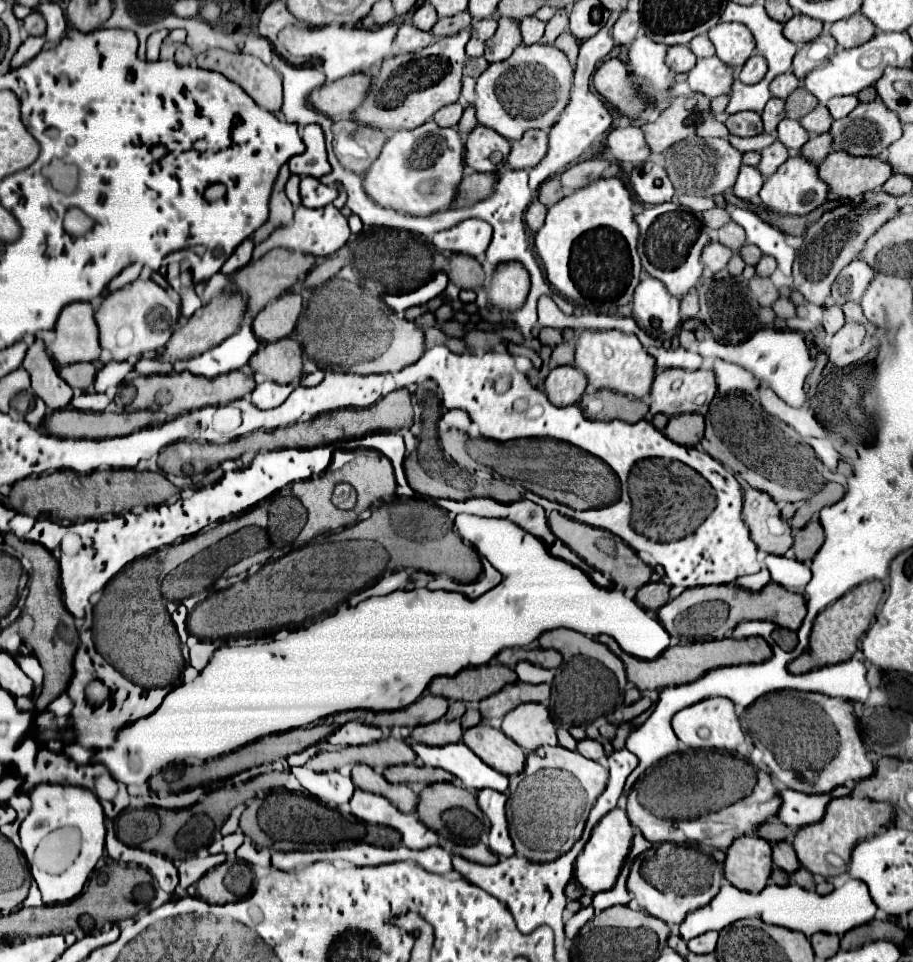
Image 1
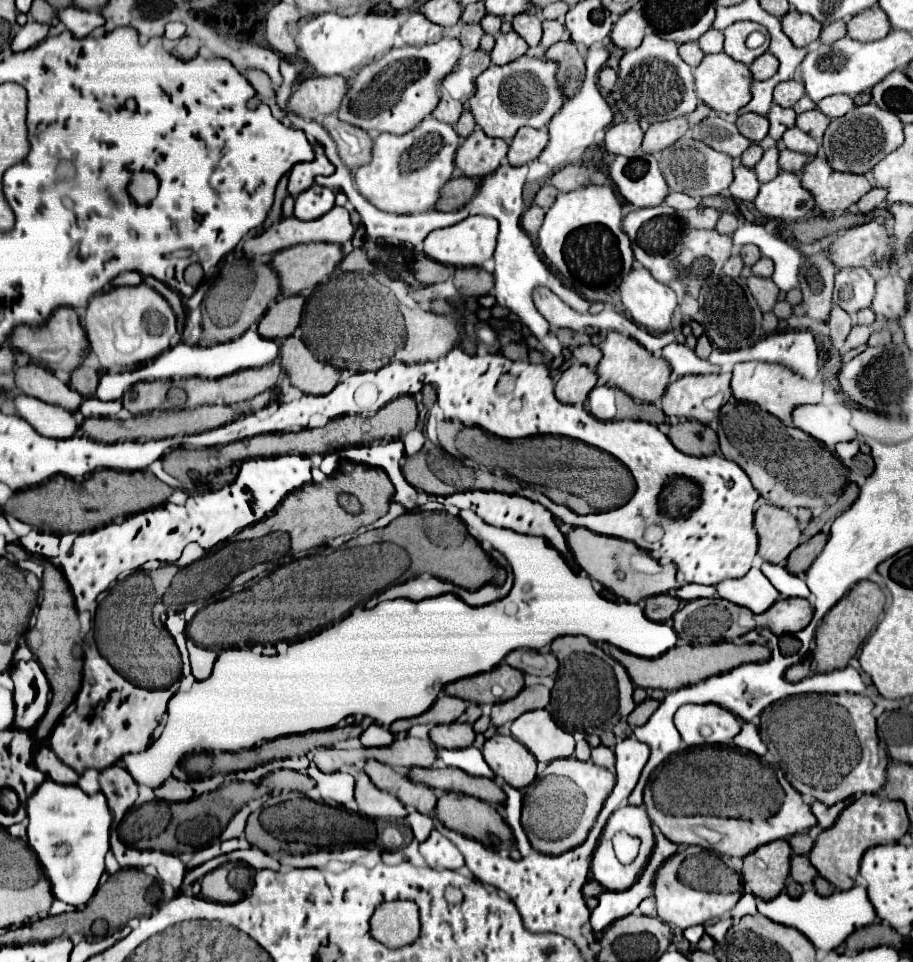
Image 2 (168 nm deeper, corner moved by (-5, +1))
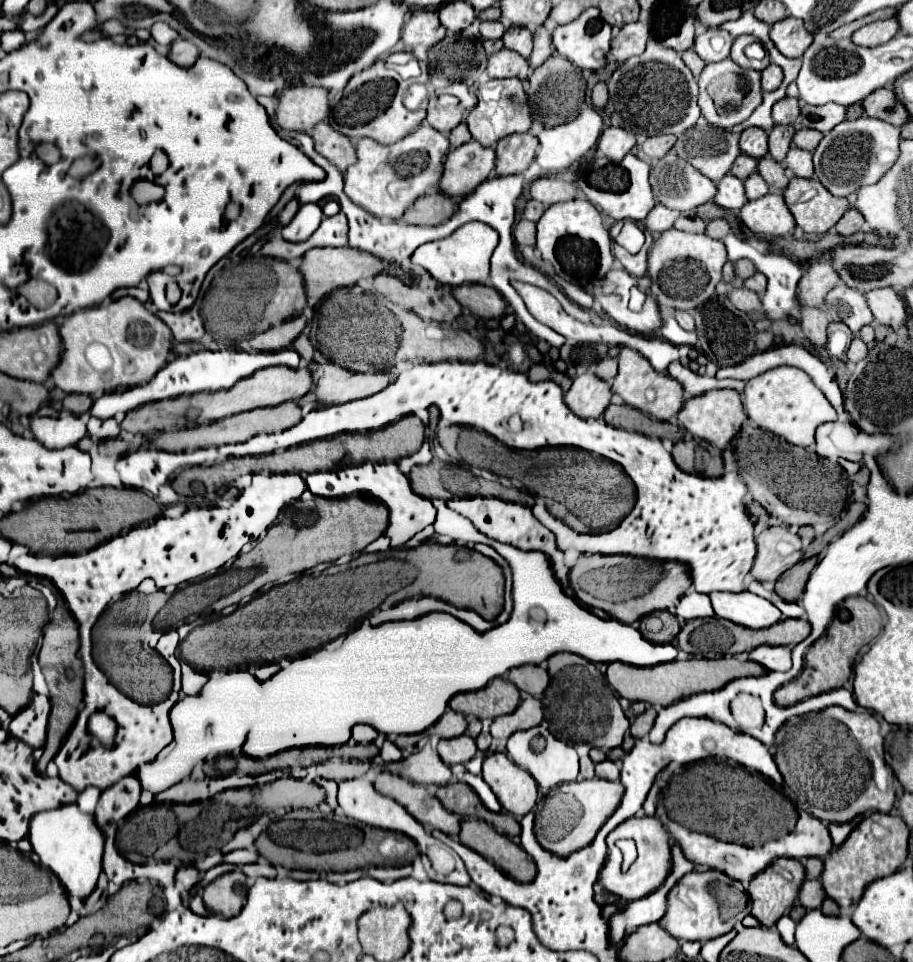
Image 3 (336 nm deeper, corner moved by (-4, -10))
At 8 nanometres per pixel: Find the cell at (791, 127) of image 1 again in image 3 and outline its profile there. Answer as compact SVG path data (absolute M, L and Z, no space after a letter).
M791 147L787 157L785 157L785 167L795 175L795 177L803 177L809 179L813 177L813 161L811 161L811 153Z

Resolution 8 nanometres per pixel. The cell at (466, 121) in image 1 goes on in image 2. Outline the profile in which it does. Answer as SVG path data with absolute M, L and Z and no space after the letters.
M464 110L464 114L460 116L460 120L454 124L454 130L458 132L458 136L466 138L466 136L470 136L474 132L474 128L476 128L476 120L474 120L472 112Z

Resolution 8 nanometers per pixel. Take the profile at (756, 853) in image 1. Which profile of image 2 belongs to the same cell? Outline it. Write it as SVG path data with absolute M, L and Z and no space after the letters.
M774 840L744 856L744 886L748 886L756 896L764 900L778 896L790 872L790 852L792 850L786 840Z

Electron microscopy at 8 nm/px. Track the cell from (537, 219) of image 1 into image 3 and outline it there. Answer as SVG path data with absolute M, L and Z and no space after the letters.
M521 219L517 225L515 225L515 231L513 231L513 237L517 241L519 247L535 247L535 223L533 221L527 221L527 219Z

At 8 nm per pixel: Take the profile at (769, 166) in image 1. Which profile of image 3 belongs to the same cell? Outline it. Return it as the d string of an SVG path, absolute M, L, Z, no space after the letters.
M759 173L749 175L749 177L743 181L743 185L745 185L745 197L747 197L749 201L753 201L753 199L763 197L763 195L769 193L769 187L763 183L763 177L761 177Z

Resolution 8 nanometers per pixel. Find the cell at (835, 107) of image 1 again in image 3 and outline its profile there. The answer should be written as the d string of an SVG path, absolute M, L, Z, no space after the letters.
M827 103L823 107L801 105L801 115L803 115L803 127L829 133L837 123L845 119L845 107L841 107L839 103Z

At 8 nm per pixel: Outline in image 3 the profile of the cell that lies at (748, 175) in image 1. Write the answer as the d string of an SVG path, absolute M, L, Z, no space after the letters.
M731 173L725 175L725 179L721 179L717 183L717 195L713 199L719 207L723 209L731 209L731 211L739 211L745 203L745 189L743 189L743 181L739 181L737 177L733 177Z

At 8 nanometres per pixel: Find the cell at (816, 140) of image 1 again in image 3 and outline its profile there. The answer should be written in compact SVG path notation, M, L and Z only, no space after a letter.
M765 155L763 159L759 159L759 163L757 163L757 173L765 179L765 183L767 183L771 189L777 189L777 191L781 191L781 189L789 183L789 179L787 179L785 173L783 173L783 165L777 163L771 155Z

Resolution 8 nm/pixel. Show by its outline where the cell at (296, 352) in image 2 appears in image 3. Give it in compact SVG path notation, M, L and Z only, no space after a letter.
M335 365L335 377L323 375L315 383L315 395L323 405L339 405L353 399L365 399L367 395L375 395L377 391L385 389L393 381L393 377L395 375L389 371L353 373Z

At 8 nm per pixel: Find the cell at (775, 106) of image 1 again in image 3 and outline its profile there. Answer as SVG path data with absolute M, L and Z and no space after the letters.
M777 125L773 127L773 131L769 133L769 155L783 163L789 147L791 147L791 139L795 135L795 129L793 125Z

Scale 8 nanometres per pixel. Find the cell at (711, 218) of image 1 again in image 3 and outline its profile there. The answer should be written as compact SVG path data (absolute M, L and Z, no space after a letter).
M679 217L675 221L675 227L681 231L691 231L691 233L703 233L705 231L705 221L699 217Z

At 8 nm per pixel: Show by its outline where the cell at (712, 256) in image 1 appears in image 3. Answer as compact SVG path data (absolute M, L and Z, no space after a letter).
M677 229L663 231L649 249L647 255L647 277L651 279L651 293L665 307L693 311L707 303L715 285L721 281L721 267L727 261L727 251L723 241L715 241L707 235L683 233Z

